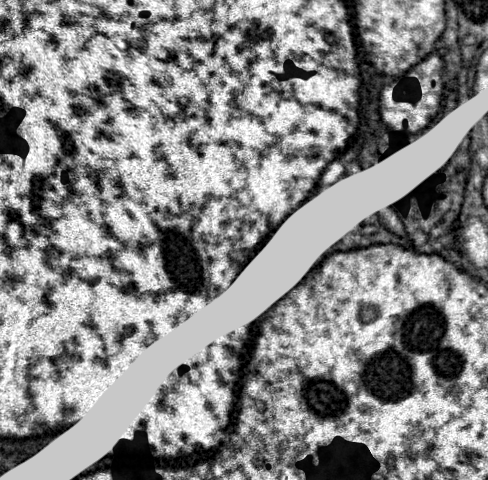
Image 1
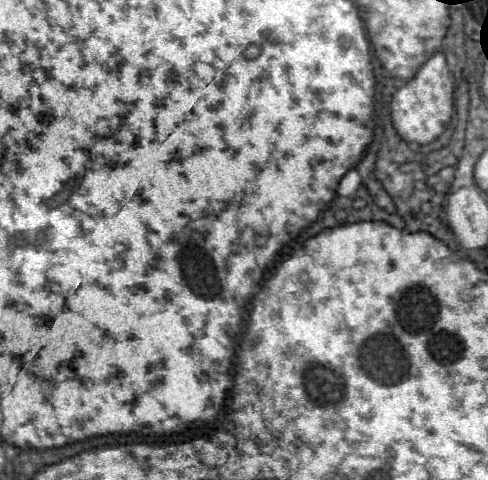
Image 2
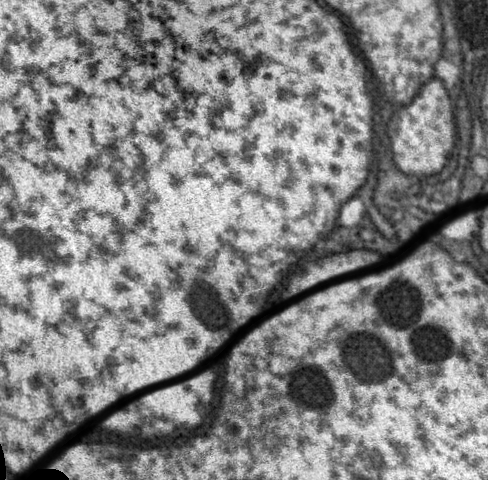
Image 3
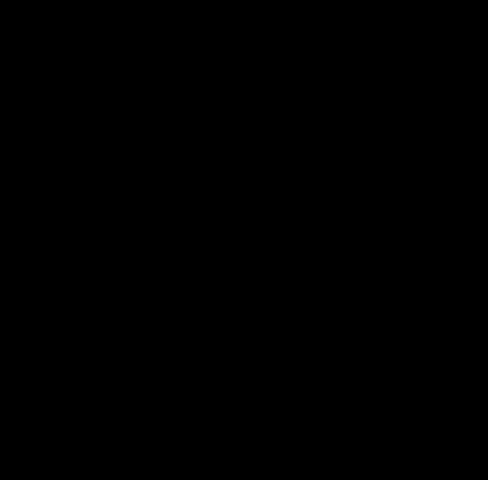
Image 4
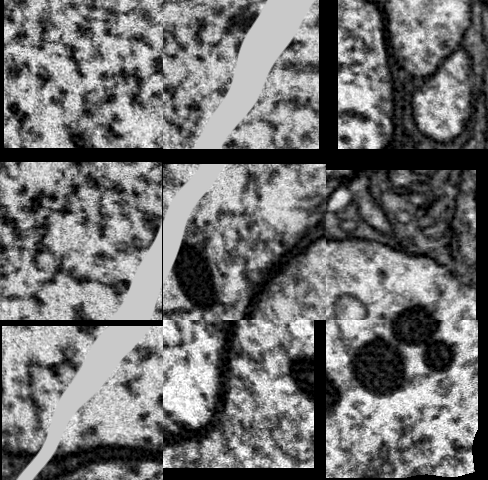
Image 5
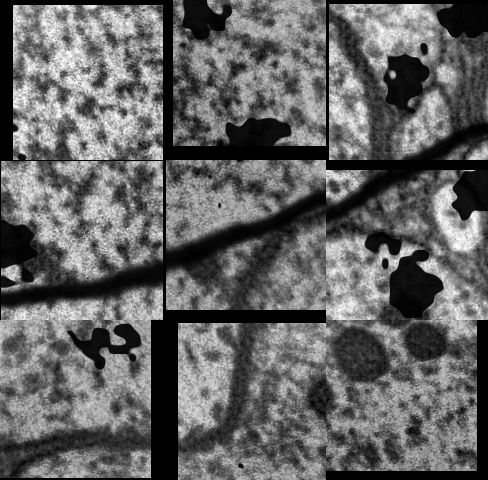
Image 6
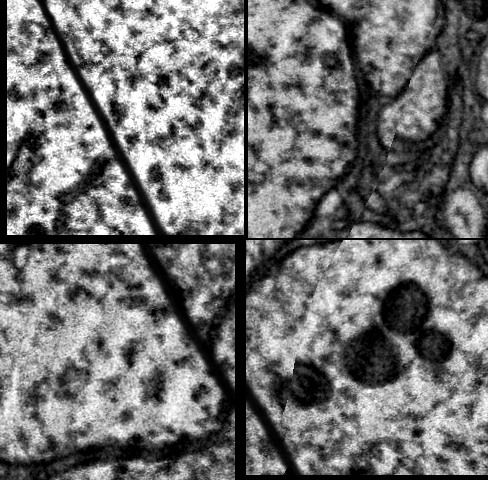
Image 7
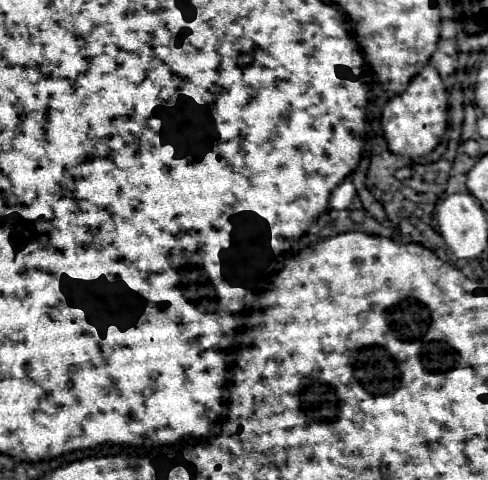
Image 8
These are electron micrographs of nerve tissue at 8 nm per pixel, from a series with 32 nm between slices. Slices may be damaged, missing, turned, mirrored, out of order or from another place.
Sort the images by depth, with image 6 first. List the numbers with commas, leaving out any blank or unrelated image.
6, 3, 8, 2, 7, 1, 5

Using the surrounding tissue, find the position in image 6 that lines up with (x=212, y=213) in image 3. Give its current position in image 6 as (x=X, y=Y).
(x=215, y=213)

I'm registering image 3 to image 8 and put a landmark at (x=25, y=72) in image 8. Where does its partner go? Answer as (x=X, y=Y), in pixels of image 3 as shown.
(x=28, y=77)

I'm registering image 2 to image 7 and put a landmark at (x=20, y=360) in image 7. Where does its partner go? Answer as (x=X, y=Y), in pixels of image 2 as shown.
(x=17, y=361)

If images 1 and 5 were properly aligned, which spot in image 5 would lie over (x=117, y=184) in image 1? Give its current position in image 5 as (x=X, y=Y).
(x=117, y=191)

